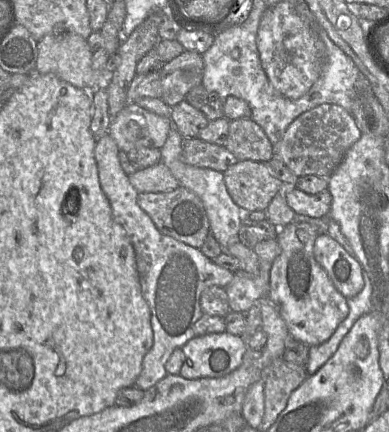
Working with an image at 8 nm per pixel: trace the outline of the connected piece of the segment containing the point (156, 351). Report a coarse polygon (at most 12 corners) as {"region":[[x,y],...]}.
{"region":[[110,134],[101,188],[134,247],[154,342],[134,387],[195,337],[202,292],[234,272],[158,230]]}

